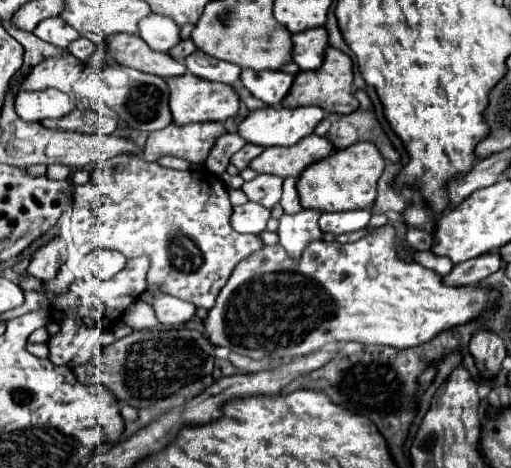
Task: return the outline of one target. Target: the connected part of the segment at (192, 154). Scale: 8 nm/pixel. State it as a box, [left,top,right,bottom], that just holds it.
[142,123,226,163]

